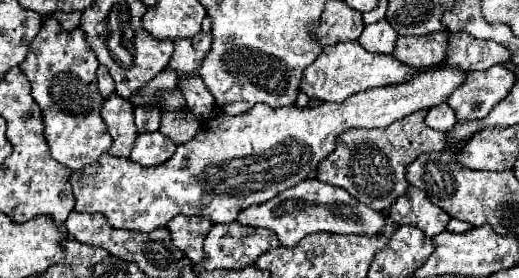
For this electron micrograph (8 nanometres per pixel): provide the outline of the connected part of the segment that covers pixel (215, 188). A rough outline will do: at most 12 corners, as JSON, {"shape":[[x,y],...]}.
{"shape":[[428,70],[340,104],[220,114],[158,168],[104,154],[74,210],[152,232],[234,222],[316,170],[350,128],[442,104]]}

